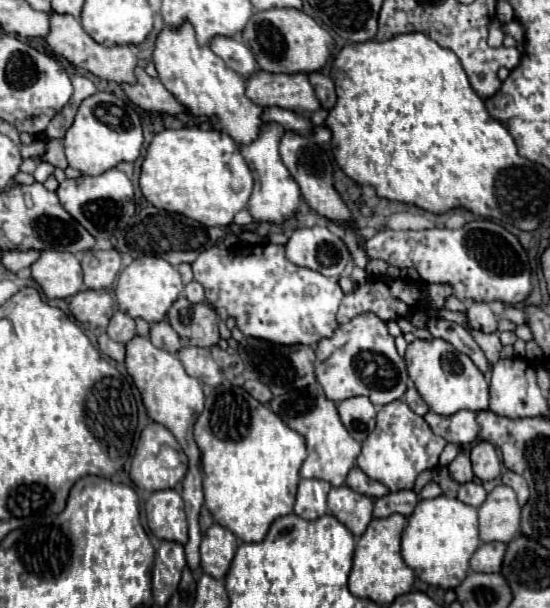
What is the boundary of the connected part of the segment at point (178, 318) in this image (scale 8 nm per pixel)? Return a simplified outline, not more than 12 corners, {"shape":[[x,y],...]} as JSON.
{"shape":[[180,296],[168,322],[194,346],[218,342],[216,312]]}

